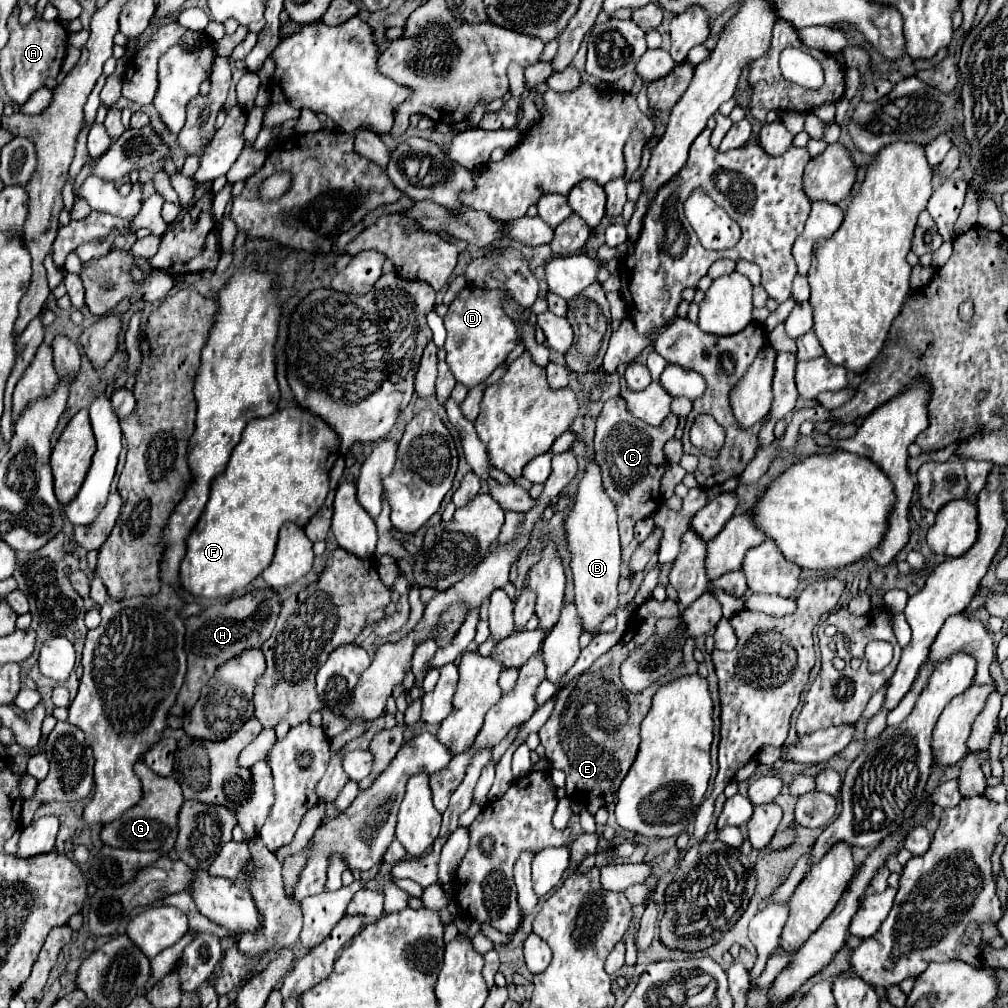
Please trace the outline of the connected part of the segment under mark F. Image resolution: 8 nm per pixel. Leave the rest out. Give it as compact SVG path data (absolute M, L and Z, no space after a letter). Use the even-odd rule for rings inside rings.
M302 407L276 409L272 415L250 421L240 443L234 447L226 469L214 477L210 487L210 499L186 539L186 555L180 563L180 583L184 591L196 597L226 597L238 589L244 589L256 579L272 561L278 531L286 521L294 521L304 527L312 515L324 505L328 493L328 473L338 459L340 439L334 429Z

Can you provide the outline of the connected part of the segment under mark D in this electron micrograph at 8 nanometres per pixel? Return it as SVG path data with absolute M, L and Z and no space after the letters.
M466 285L460 289L456 299L452 301L448 315L444 317L444 327L448 331L446 337L446 363L450 365L458 383L468 389L486 381L488 375L506 361L508 353L516 347L516 327L514 321L504 313L500 305L502 291L500 289L480 289Z

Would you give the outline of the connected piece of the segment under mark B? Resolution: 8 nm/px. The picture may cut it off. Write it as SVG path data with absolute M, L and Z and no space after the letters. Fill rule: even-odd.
M592 459L584 467L584 475L578 481L578 491L574 495L574 503L564 515L562 527L566 533L566 543L570 551L570 567L574 575L574 591L576 591L576 609L582 617L584 631L592 633L596 627L616 611L618 605L618 577L620 577L620 539L616 525L616 505L606 495L600 475L600 465Z

